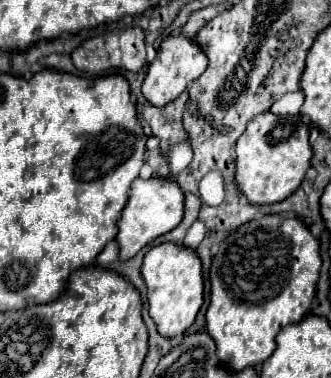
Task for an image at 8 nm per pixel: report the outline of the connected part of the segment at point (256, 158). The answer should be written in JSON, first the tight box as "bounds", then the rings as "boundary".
{"bounds":[235,112,311,204],"boundary":[[[263,112],[255,116],[235,146],[235,178],[251,204],[275,204],[291,196],[303,182],[311,166],[309,126],[297,116],[277,116]]]}

